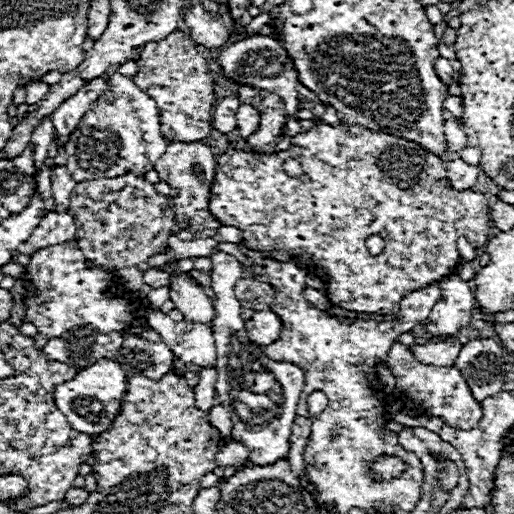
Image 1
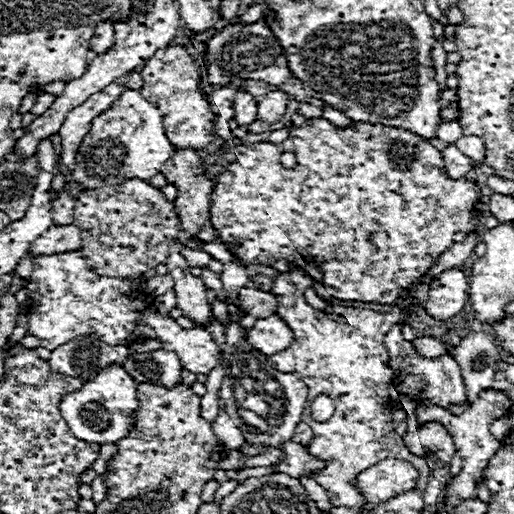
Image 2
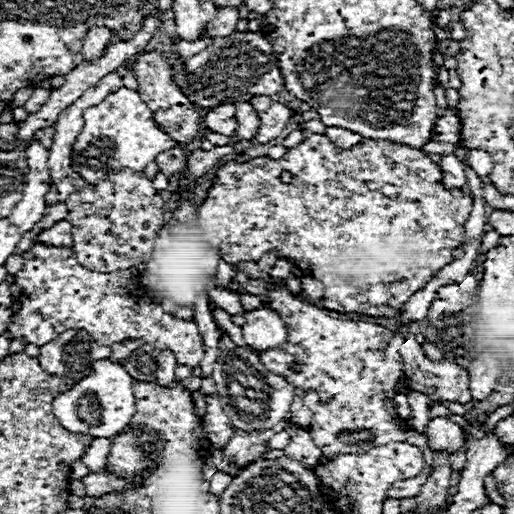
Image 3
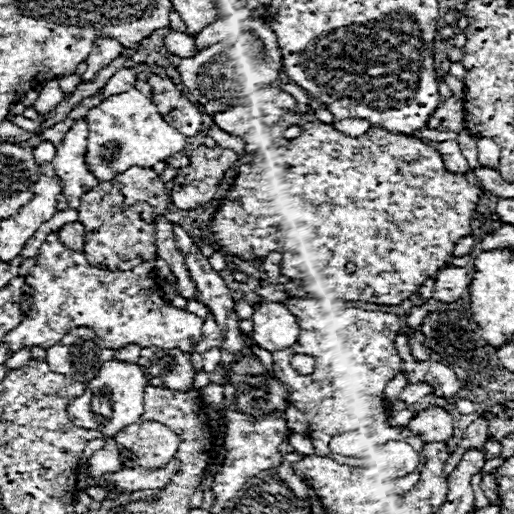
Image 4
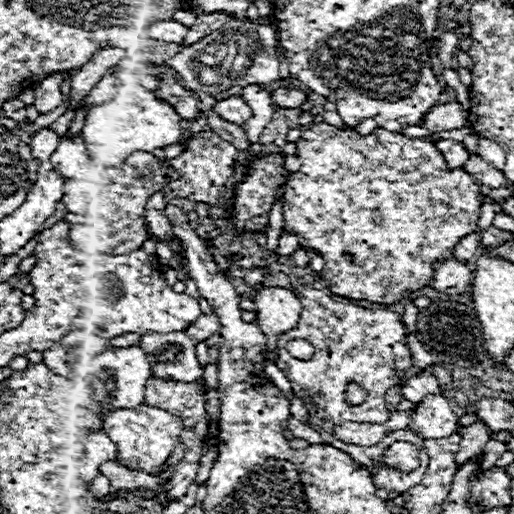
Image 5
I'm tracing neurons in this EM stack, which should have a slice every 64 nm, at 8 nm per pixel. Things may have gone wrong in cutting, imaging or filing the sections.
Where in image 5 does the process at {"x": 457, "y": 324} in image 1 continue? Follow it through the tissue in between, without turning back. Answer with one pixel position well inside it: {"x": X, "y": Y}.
{"x": 452, "y": 278}

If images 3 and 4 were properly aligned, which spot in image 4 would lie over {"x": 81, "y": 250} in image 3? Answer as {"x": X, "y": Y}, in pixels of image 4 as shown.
{"x": 89, "y": 251}

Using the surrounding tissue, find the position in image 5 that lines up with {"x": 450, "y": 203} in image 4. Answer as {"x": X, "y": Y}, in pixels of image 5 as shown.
{"x": 453, "y": 203}

